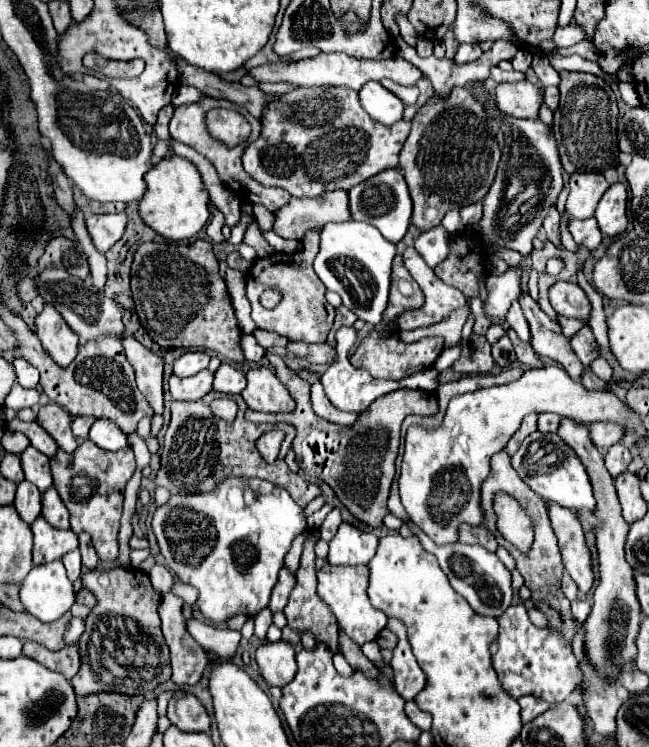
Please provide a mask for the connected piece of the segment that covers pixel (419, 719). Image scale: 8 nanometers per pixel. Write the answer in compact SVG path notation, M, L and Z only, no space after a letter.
M414 700L406 702L406 716L412 720L412 724L416 724L420 730L430 730L430 724L432 724L432 718L428 712L422 712Z

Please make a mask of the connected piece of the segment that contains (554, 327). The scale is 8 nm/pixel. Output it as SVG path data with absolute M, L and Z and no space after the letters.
M522 292L518 302L530 324L530 332L532 332L530 344L532 344L534 352L542 358L550 358L550 360L558 362L574 380L580 380L584 366L578 360L578 356L574 354L574 350L570 348L570 340L562 336L558 322L552 322L538 308L538 304L530 298L528 292Z

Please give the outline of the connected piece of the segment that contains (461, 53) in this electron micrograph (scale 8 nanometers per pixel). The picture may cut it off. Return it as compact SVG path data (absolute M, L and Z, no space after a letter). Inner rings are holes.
M460 44L454 56L456 64L465 64L478 59L483 53L479 44Z

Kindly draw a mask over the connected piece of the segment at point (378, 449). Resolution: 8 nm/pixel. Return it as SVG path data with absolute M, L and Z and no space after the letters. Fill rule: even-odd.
M270 356L270 364L274 366L278 380L288 388L290 396L294 398L296 410L290 414L254 414L248 410L246 418L254 422L270 422L270 420L290 422L296 428L292 449L296 452L296 462L304 470L304 474L324 480L336 492L338 500L350 510L350 514L358 518L362 524L370 528L380 528L384 516L388 514L386 500L394 478L394 460L398 456L398 446L400 446L400 426L404 418L410 414L434 416L438 412L436 396L432 392L420 392L420 390L396 390L370 404L370 410L358 416L354 428L340 428L336 424L318 418L312 412L310 384L302 380L296 372L292 372L282 358ZM360 494L366 496L362 504L360 500L356 500L356 496Z

